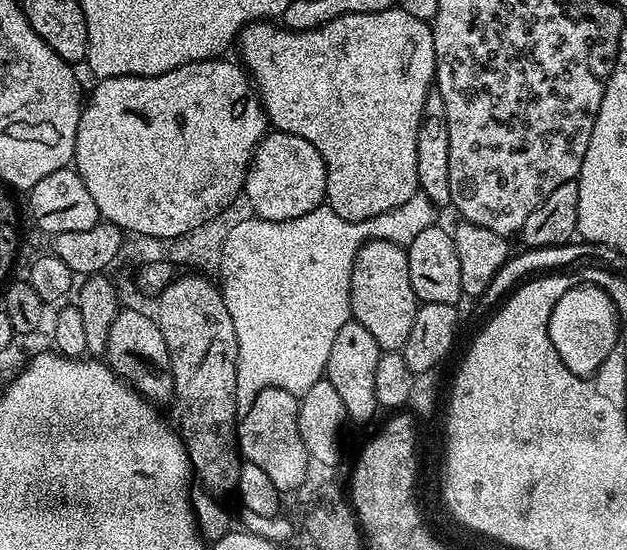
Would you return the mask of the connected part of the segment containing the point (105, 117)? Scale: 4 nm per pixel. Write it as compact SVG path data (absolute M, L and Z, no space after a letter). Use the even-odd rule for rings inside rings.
M212 59L209 61L194 61L193 63L185 63L181 67L177 67L173 71L165 71L161 75L153 75L152 77L104 77L98 82L99 86L92 91L91 97L86 98L83 106L83 111L79 115L79 126L77 127L77 139L75 140L75 155L73 158L73 168L76 173L81 175L81 179L85 183L85 187L89 187L89 195L93 195L93 203L97 203L99 208L99 216L104 221L110 221L112 225L126 231L128 234L139 234L141 236L157 236L162 238L184 237L187 234L202 230L202 225L207 225L219 218L223 212L230 206L237 197L244 192L244 185L246 183L246 175L248 166L251 164L252 157L255 154L255 149L259 142L262 141L269 129L269 120L267 118L267 111L263 107L263 102L259 100L258 92L251 80L250 73L242 64L236 63L234 65L231 61L223 61L227 59Z

